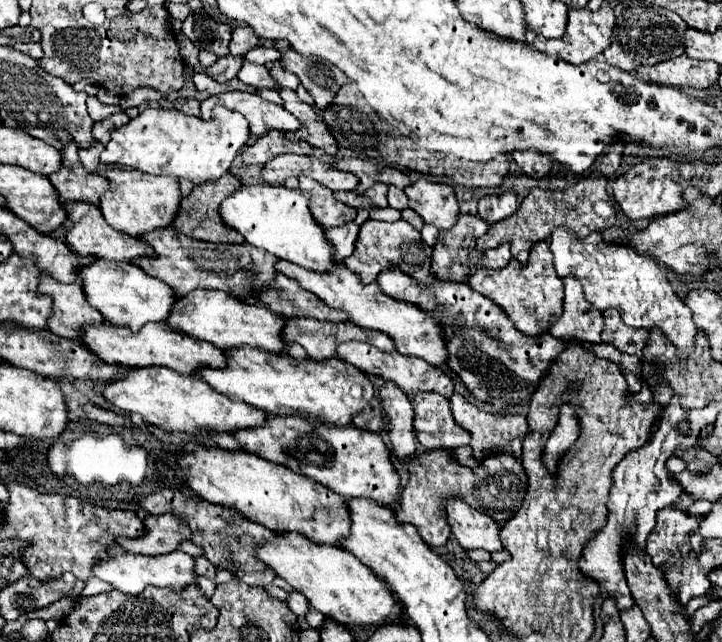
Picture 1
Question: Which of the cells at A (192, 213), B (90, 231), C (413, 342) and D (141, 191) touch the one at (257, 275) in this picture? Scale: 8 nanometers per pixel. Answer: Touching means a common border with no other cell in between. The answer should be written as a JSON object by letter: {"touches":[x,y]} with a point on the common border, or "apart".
{"A":{"touches":[221,242]},"B":{"touches":[151,248]},"C":{"touches":[275,267]},"D":{"touches":[153,230]}}

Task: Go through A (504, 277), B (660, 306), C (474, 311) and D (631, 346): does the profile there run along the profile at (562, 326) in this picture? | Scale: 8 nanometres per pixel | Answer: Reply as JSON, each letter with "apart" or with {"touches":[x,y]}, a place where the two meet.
{"A":{"touches":[562,306]},"B":{"touches":[582,292]},"C":{"touches":[557,336]},"D":{"touches":[602,325]}}

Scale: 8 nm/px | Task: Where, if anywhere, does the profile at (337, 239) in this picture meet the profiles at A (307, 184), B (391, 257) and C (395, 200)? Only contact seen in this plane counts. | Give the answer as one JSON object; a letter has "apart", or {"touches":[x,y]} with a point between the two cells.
{"A":{"touches":[339,225]},"B":{"touches":[354,246]},"C":"apart"}

